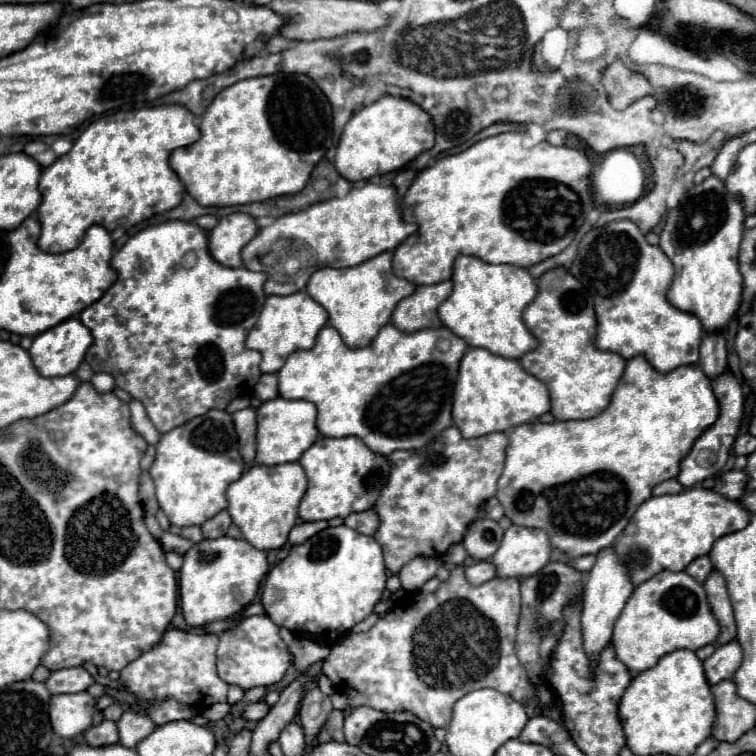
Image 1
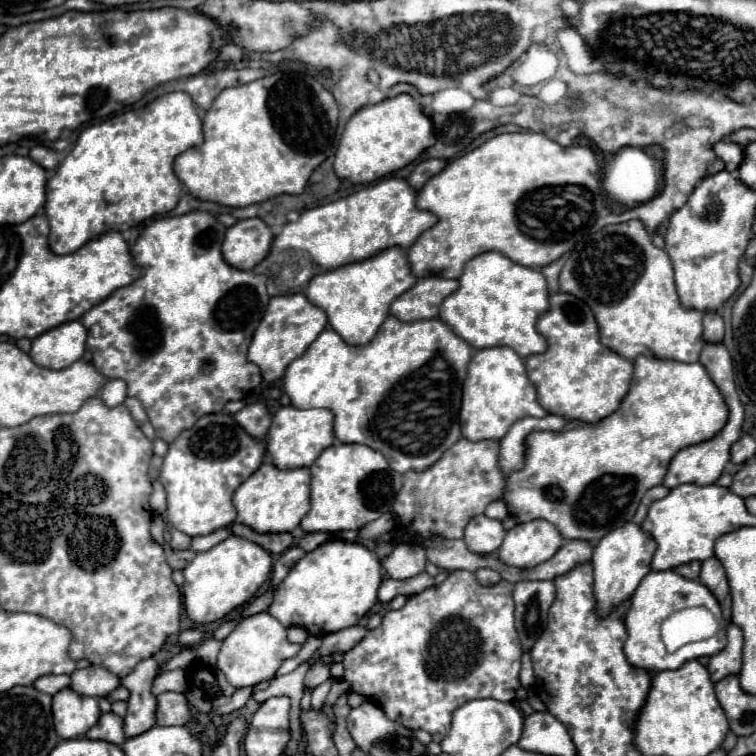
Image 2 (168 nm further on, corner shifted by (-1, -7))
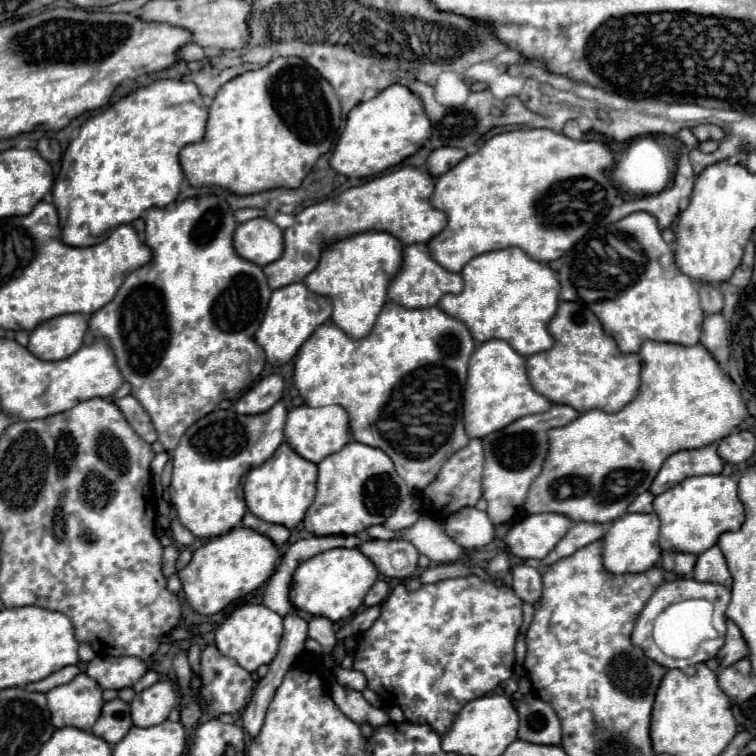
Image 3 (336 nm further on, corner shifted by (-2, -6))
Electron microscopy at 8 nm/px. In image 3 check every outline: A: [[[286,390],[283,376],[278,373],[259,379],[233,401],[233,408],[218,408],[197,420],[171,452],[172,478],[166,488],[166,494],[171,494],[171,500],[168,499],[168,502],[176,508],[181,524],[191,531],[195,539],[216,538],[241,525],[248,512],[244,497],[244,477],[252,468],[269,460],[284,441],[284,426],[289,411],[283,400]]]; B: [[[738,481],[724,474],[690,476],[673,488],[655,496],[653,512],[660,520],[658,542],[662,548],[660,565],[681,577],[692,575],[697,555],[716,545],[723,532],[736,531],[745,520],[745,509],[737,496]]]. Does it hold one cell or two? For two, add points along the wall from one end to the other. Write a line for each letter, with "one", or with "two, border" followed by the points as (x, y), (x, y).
A: two, border (282, 399), (278, 399), (261, 413), (241, 414), (233, 407)
B: two, border (662, 550), (672, 548), (696, 555)

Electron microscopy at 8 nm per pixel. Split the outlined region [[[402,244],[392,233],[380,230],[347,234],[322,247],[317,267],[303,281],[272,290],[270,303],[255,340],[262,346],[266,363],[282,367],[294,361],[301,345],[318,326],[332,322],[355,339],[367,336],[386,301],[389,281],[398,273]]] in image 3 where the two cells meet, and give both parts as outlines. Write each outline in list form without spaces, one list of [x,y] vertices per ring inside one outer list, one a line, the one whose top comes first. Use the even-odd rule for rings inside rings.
[[[380,230],[347,234],[322,247],[317,267],[303,282],[311,292],[328,296],[332,302],[330,322],[355,339],[367,336],[386,301],[389,281],[398,273],[402,244],[392,233]]]
[[[303,281],[272,290],[265,317],[255,332],[257,344],[265,351],[266,363],[273,367],[282,367],[285,363],[294,361],[297,351],[316,328],[330,322],[331,313],[331,299],[311,292]]]

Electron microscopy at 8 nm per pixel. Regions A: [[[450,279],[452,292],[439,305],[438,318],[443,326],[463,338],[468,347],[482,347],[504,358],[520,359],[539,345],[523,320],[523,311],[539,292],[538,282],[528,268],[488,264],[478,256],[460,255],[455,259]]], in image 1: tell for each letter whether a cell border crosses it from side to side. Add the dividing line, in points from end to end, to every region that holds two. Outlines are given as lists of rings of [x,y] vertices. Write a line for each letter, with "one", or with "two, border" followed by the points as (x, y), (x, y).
A: one

